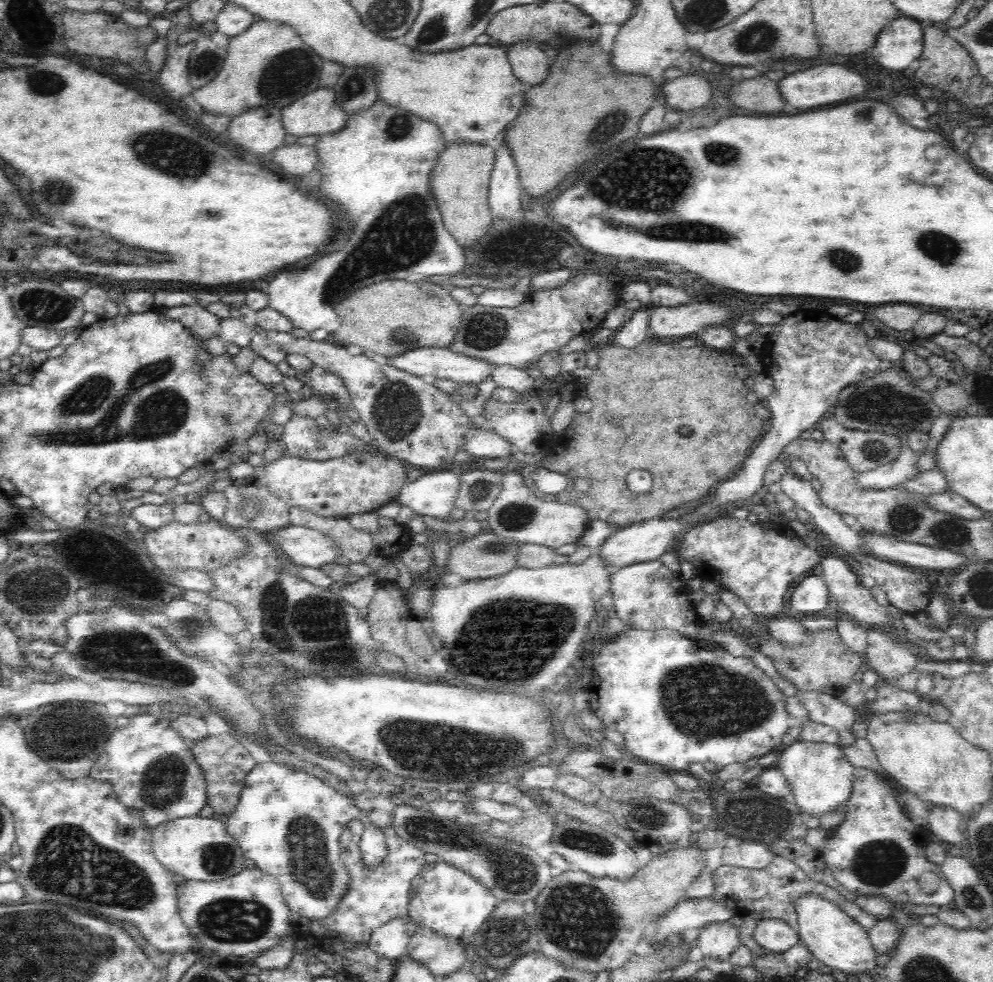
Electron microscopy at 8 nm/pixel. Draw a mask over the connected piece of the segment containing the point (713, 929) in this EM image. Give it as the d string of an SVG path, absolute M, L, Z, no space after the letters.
M728 921L701 928L697 938L703 958L713 961L728 961L733 950L741 944L739 929L730 926Z

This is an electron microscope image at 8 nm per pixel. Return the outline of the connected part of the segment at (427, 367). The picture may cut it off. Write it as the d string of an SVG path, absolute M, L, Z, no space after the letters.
M418 347L396 357L388 358L392 366L406 374L433 380L452 380L452 382L472 382L478 384L490 376L490 366L476 358L455 354L448 347Z

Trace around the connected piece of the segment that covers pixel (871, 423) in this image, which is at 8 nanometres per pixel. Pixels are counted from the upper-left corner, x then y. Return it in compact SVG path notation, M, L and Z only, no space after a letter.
M892 367L877 371L870 378L859 381L855 391L846 400L838 400L829 415L842 426L852 430L876 431L900 436L906 435L910 430L928 433L931 422L934 422L941 412L928 391L914 387L906 371Z

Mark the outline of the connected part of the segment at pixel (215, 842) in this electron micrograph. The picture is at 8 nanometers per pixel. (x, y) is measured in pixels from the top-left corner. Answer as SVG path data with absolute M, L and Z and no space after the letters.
M200 815L178 818L151 831L151 847L156 860L168 872L174 876L180 874L186 881L214 882L230 878L243 869L242 858L245 856L219 819L201 818Z

